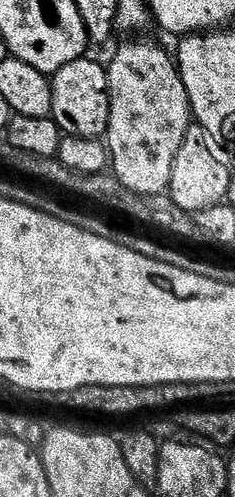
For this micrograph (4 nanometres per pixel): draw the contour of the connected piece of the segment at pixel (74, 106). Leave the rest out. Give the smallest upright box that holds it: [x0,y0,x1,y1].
[50,57,110,139]

